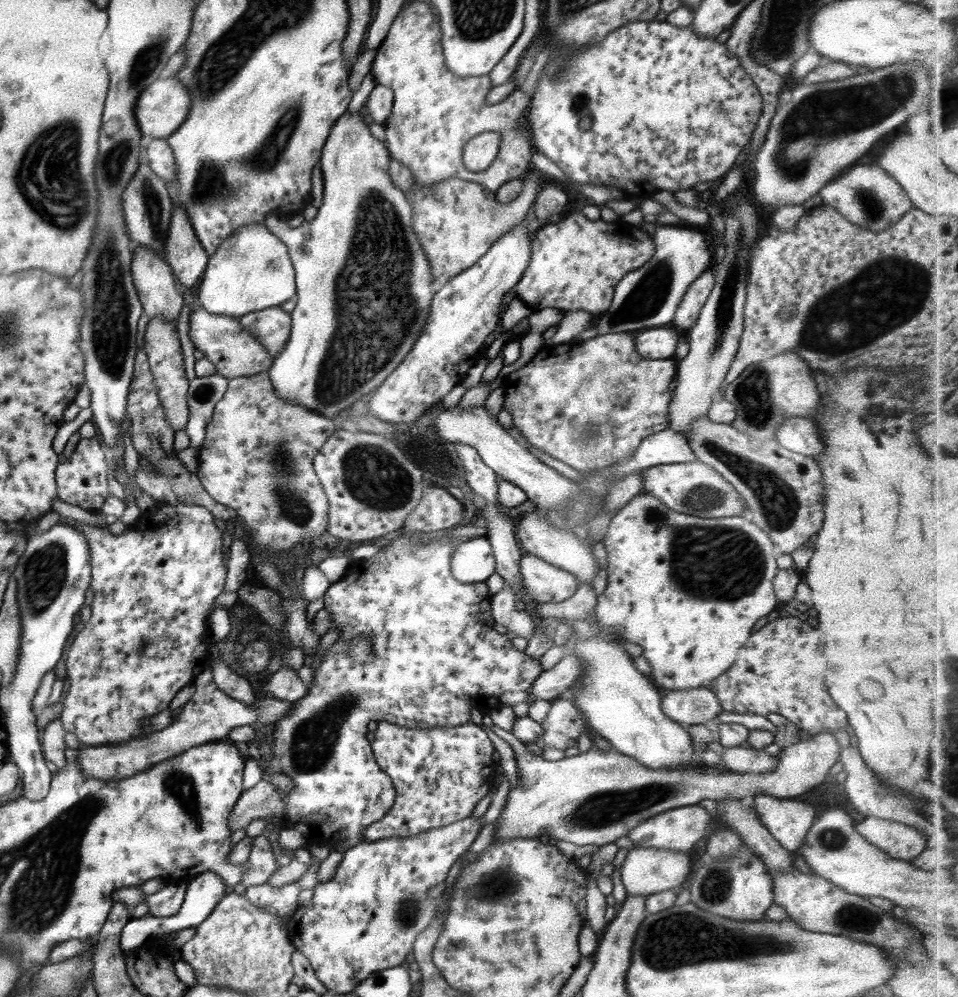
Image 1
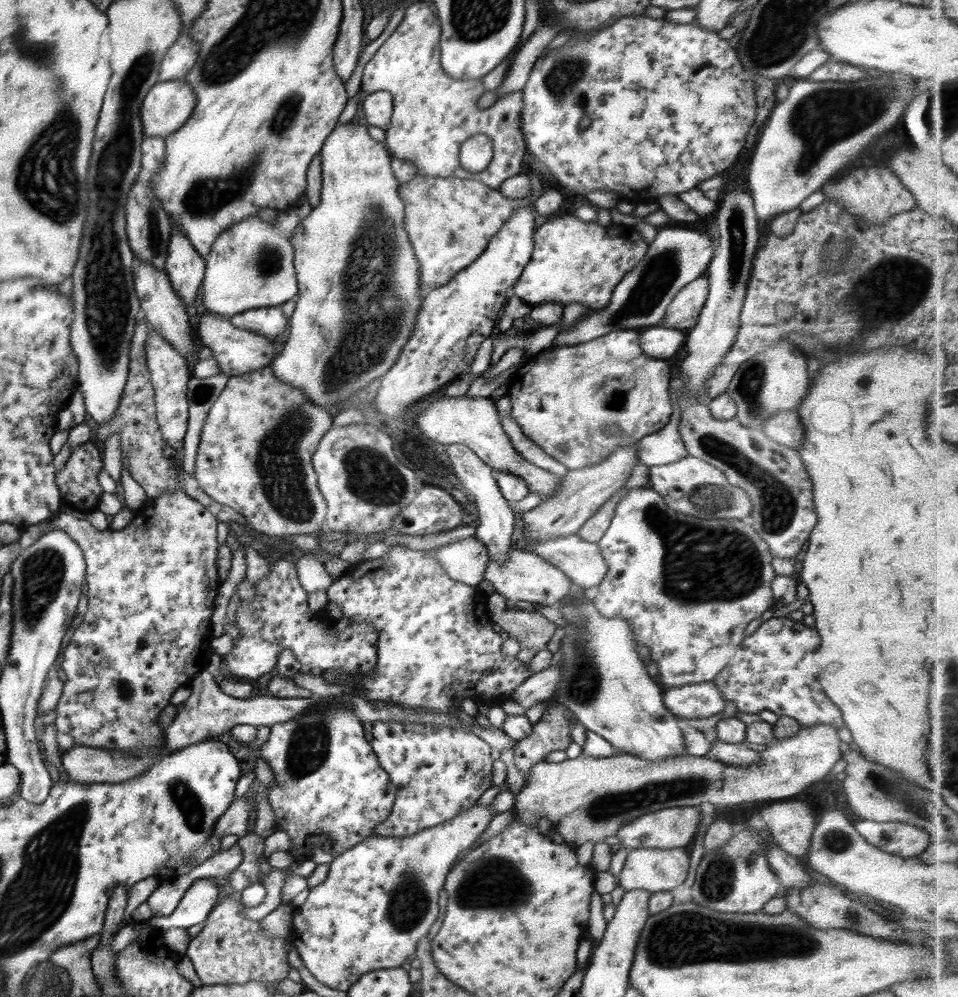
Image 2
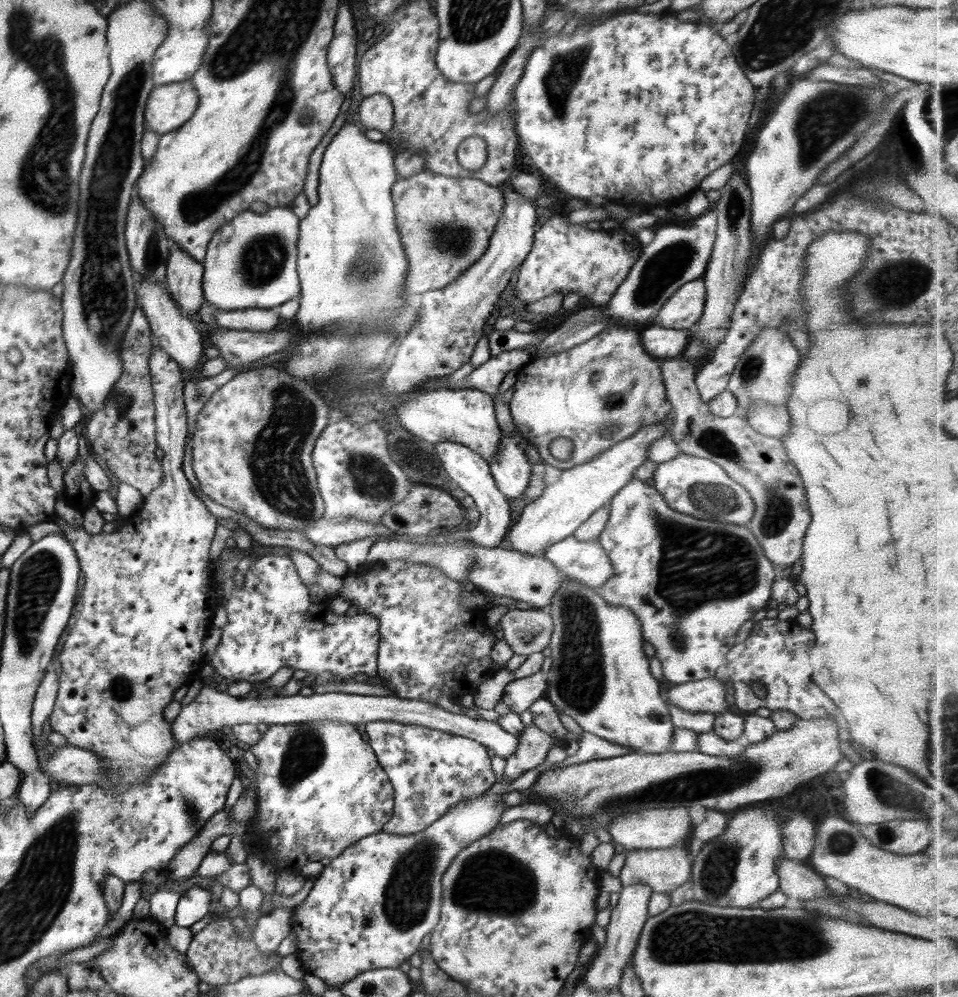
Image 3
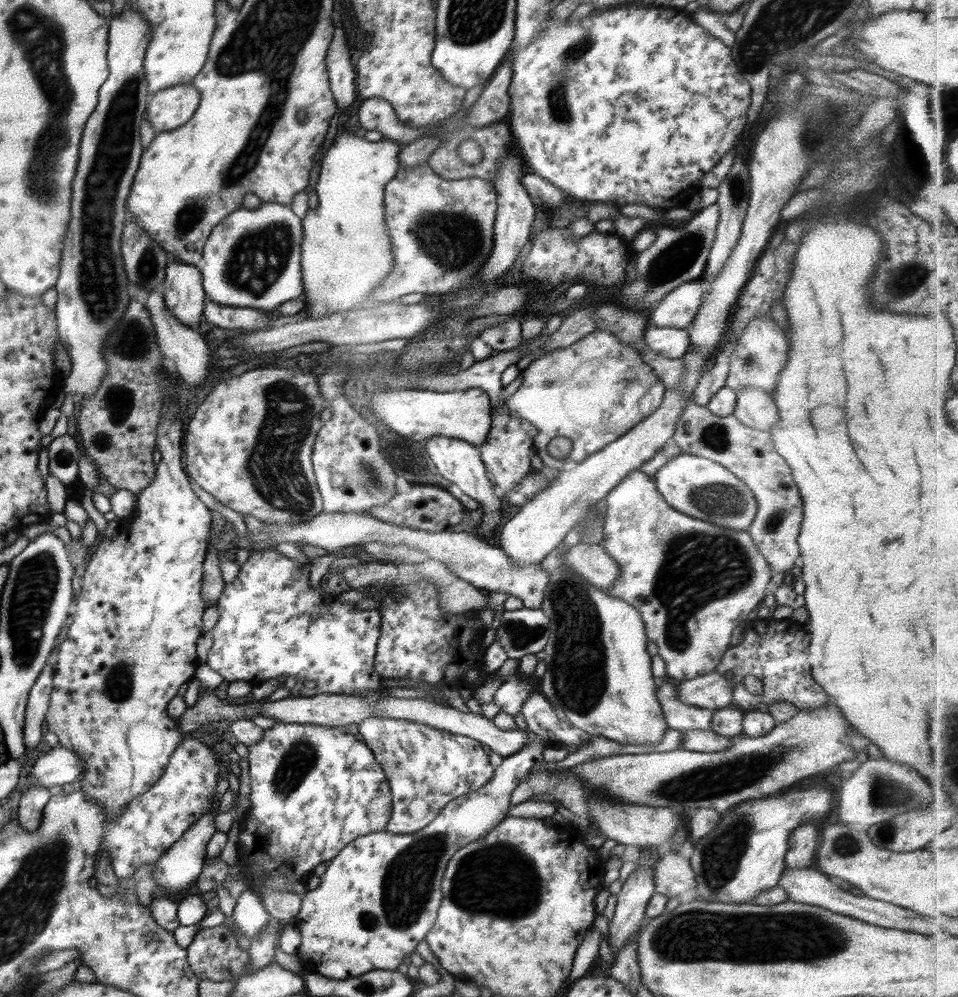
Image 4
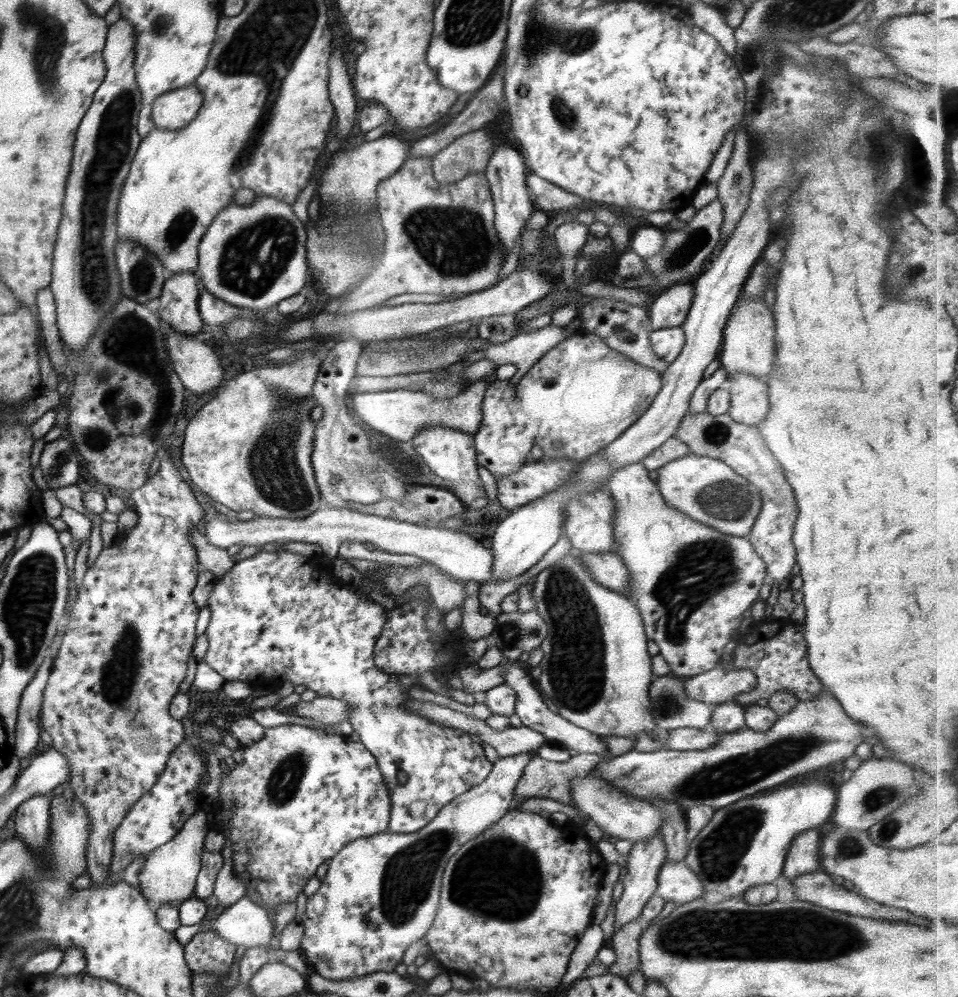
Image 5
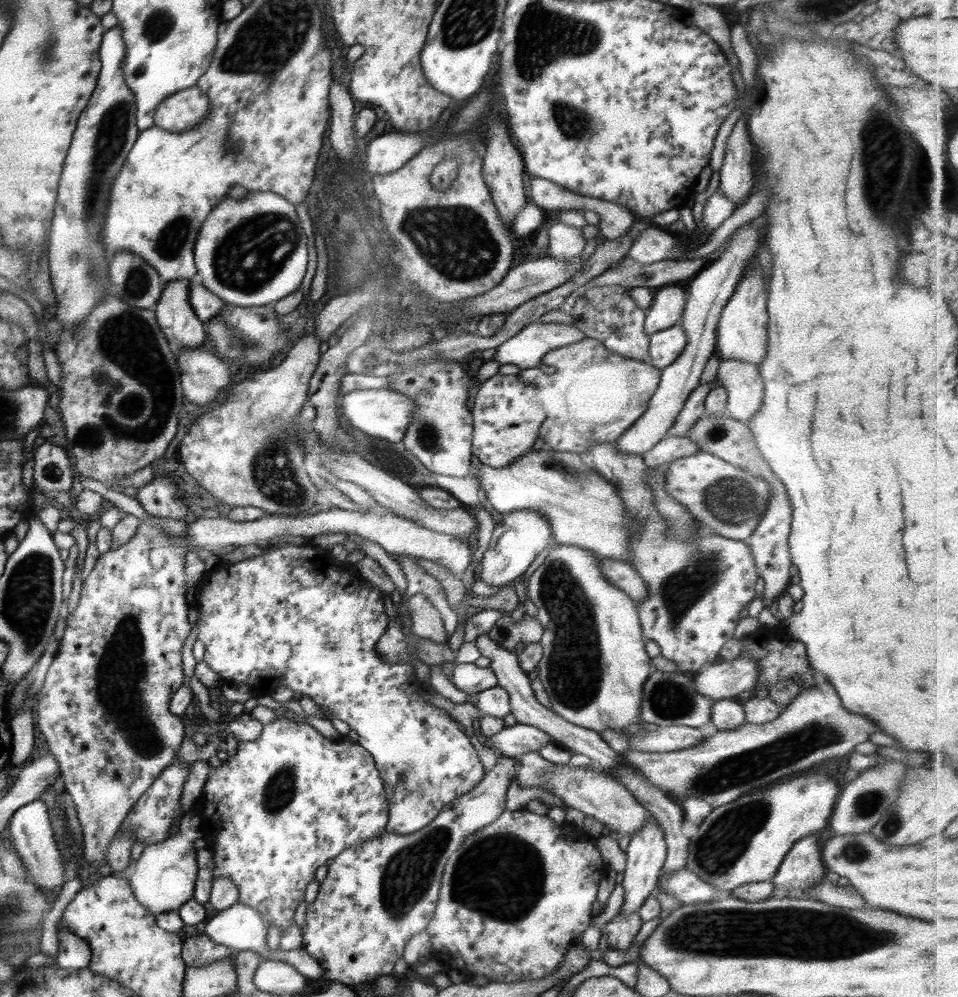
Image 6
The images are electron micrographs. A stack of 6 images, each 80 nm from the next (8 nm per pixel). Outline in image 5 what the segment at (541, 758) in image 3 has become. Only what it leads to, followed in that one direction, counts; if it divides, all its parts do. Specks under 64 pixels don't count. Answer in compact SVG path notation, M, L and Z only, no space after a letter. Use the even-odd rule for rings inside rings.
M531 753L517 754L512 756L500 757L496 763L492 764L490 774L480 783L474 785L471 790L466 793L460 794L457 798L454 798L451 802L448 802L442 807L437 815L426 825L424 828L414 832L412 834L398 834L388 830L364 838L357 838L352 842L349 842L344 848L335 854L328 860L327 876L324 876L324 880L321 881L321 885L316 893L307 898L306 908L304 908L303 916L299 923L304 927L304 937L301 940L299 950L304 953L308 964L314 968L316 974L320 974L328 980L348 980L371 972L392 972L394 968L403 962L403 956L406 949L418 939L425 937L428 929L434 922L437 908L439 905L439 898L441 893L441 878L443 877L443 870L449 861L449 858L469 840L476 838L479 834L482 834L487 828L490 828L493 824L496 824L508 811L512 809L512 798L514 798L514 792L516 785L523 775L523 771L527 767L526 764L531 762Z

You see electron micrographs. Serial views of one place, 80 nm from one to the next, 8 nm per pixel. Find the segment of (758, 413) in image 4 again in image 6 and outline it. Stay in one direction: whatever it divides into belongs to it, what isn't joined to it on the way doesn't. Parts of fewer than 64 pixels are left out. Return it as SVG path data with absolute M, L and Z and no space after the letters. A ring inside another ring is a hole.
M719 358L717 378L727 390L727 405L733 419L748 423L762 406L764 383L758 365Z

